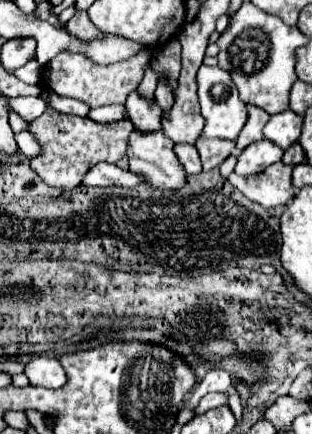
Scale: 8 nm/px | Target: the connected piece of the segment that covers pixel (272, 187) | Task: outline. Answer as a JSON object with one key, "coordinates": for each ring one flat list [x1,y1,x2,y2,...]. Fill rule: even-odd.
{"coordinates":[[273,163,259,175,251,175,243,179,241,175,231,173,227,179,233,187,237,187,247,199,263,205,263,207,277,207,285,205,295,197,295,187,291,183,291,171,293,167,287,167,285,163]]}

